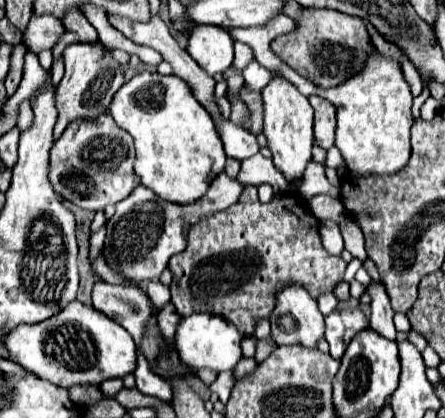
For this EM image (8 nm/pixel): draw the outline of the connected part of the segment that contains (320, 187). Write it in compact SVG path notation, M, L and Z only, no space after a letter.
M308 162L308 178L304 178L302 186L298 188L298 192L310 200L312 196L316 194L330 194L332 198L338 198L342 200L342 190L340 186L332 186L328 180L326 180L326 174L324 174L324 166L318 164L318 162Z

